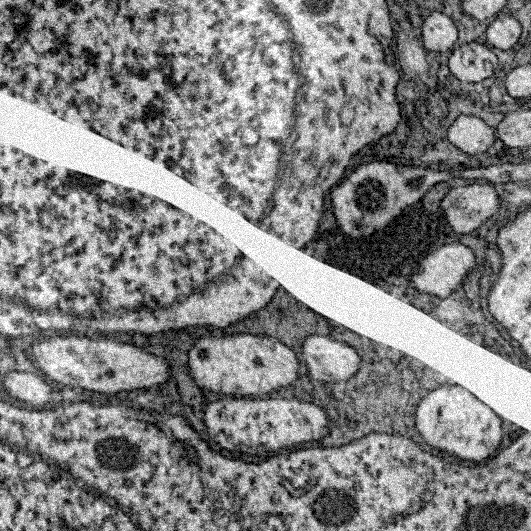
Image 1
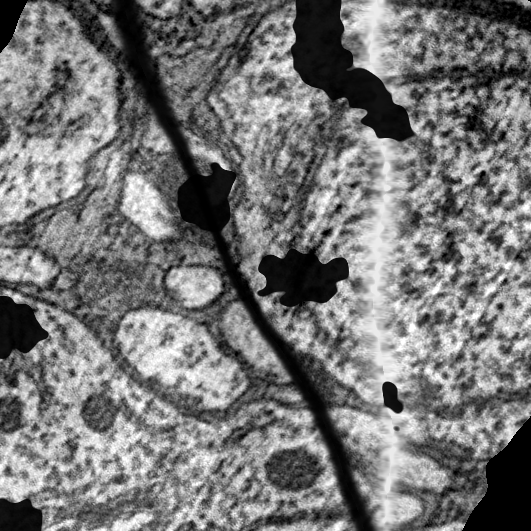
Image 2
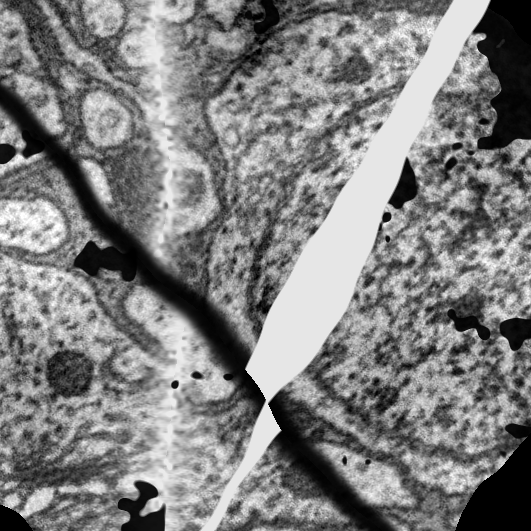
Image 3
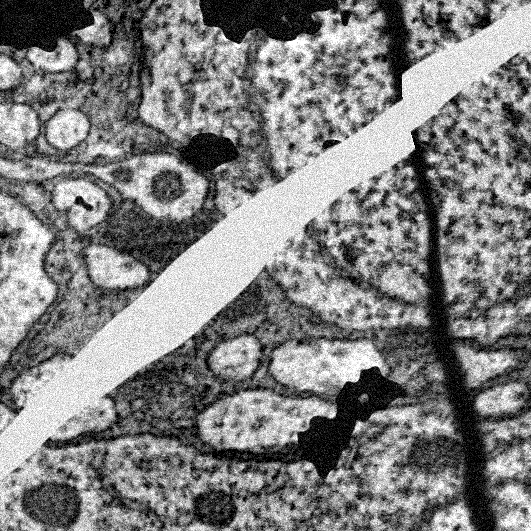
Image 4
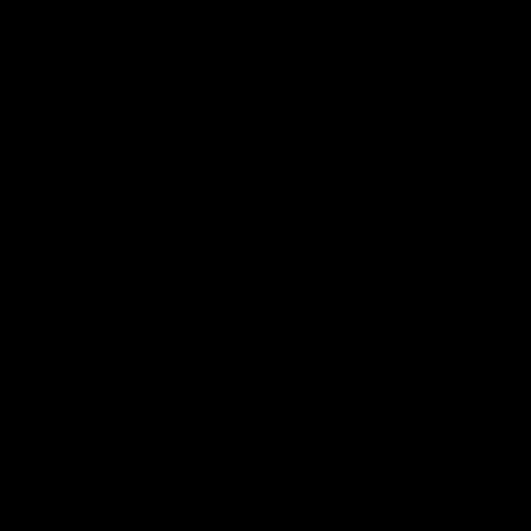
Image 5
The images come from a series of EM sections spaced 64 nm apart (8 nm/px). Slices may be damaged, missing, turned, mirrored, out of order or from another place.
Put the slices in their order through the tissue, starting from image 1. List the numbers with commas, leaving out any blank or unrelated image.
1, 3, 4, 2

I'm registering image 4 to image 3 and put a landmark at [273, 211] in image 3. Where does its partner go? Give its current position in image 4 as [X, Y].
[256, 155]

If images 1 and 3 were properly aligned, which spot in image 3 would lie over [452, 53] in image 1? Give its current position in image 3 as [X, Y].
[195, 8]

